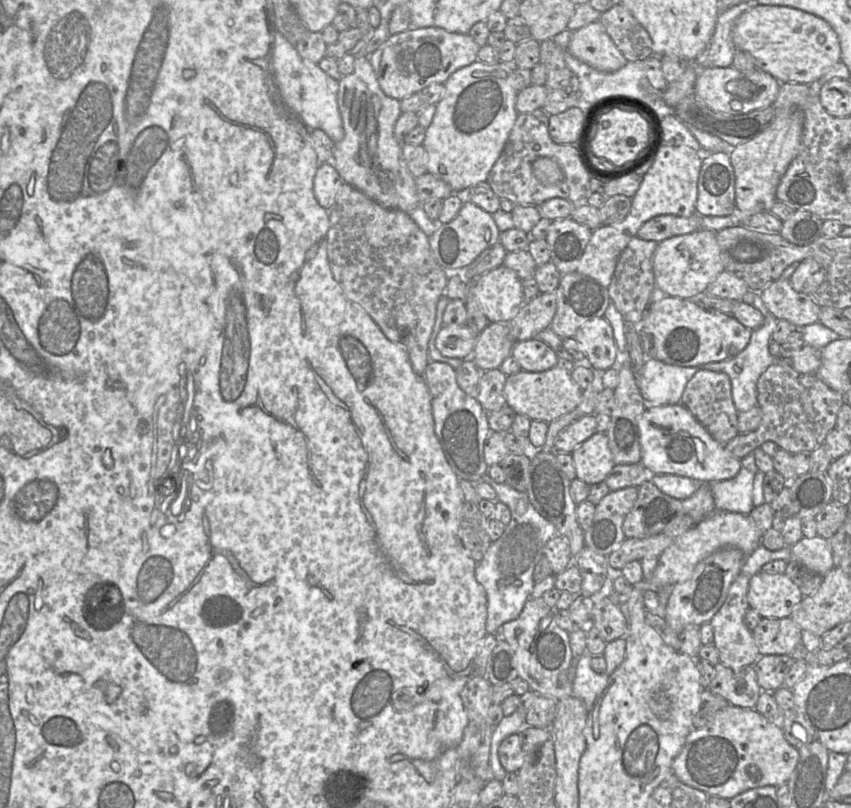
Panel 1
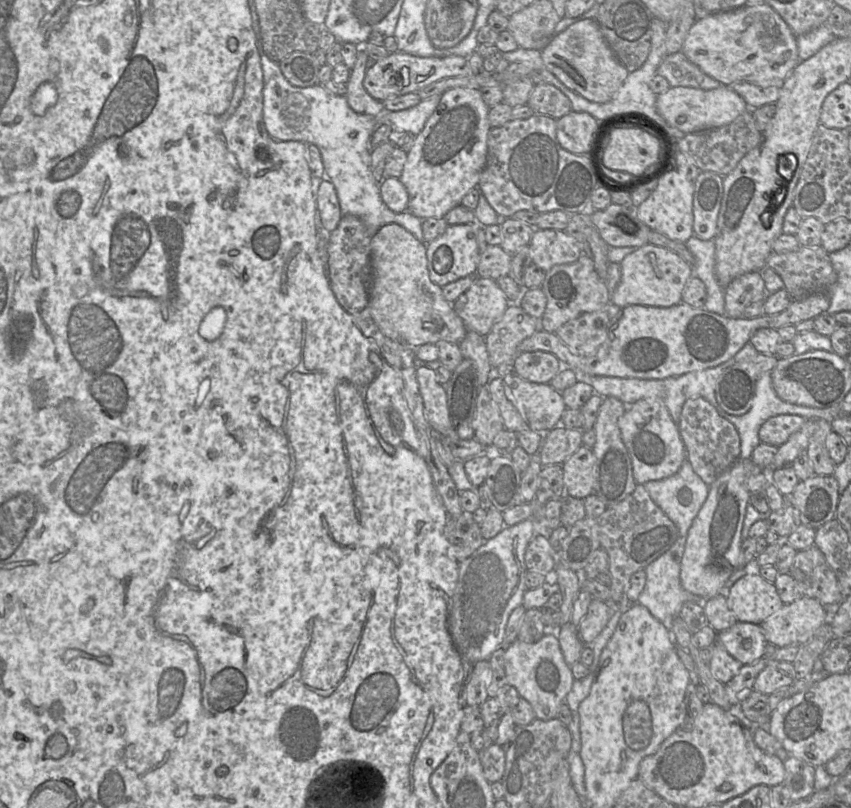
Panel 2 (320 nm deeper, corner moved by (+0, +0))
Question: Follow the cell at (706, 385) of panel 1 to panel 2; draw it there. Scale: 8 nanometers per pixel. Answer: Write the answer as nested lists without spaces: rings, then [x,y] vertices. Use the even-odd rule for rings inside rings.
[[[699,397],[686,400],[680,420],[679,432],[694,472],[708,485],[740,459],[740,438],[735,426],[721,417],[714,406]]]

